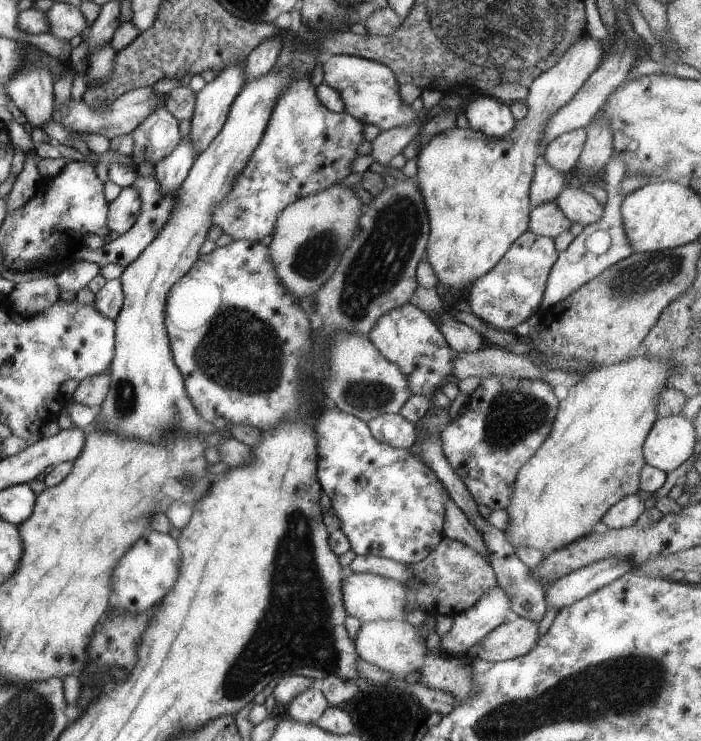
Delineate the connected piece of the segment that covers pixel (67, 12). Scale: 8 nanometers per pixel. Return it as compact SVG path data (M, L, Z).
M54 2L44 12L48 32L59 40L69 41L88 26L79 8L64 2Z

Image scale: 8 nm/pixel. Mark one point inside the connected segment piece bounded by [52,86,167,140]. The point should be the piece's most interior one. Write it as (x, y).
(128, 110)

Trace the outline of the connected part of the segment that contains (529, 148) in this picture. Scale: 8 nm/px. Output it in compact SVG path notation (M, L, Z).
M588 34L578 38L555 66L531 82L524 98L527 112L505 136L487 136L469 126L455 126L434 134L420 148L413 178L428 216L425 256L441 284L467 293L475 279L497 264L512 240L528 229L528 188L540 158L538 145L544 126L601 62L604 54L598 41Z

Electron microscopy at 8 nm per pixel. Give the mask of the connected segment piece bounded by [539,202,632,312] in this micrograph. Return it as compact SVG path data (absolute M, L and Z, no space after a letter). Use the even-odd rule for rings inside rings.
M605 202L603 207L602 217L590 225L585 225L580 234L573 237L567 248L557 255L544 286L539 303L540 312L569 296L574 290L585 284L585 281L597 276L597 273L610 264L615 264L632 253L622 225L620 206L615 206L615 202Z

